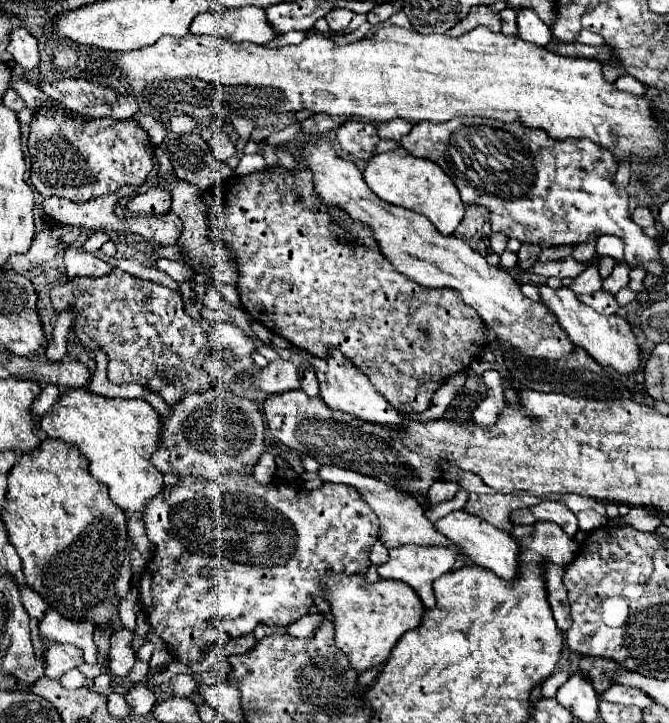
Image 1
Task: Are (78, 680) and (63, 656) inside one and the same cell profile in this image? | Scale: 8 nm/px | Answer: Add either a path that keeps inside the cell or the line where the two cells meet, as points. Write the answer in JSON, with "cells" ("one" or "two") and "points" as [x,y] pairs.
{"cells":"two","points":[[58,680],[64,673],[70,672],[72,669],[75,668],[79,668]]}

